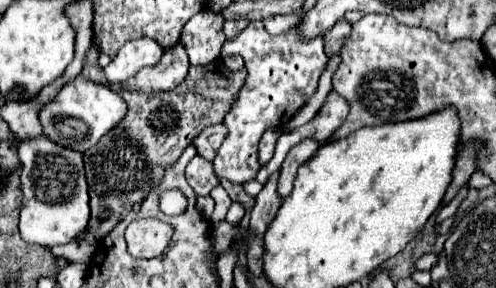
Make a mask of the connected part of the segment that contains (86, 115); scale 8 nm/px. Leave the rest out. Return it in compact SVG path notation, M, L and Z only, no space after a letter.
M79 74L75 80L63 84L51 102L41 106L39 122L43 126L43 136L47 136L51 142L63 148L85 152L93 148L105 132L113 130L113 126L117 126L125 112L127 106L119 94L115 94L109 86L103 86L101 82L87 80L83 74Z

